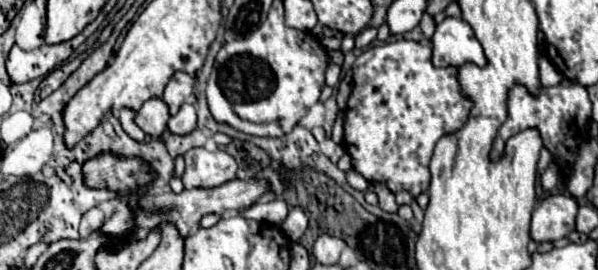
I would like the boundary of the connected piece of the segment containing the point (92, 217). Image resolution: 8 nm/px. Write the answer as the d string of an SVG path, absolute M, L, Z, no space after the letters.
M89 209L89 211L83 215L83 219L81 219L81 227L79 227L81 239L89 237L89 233L95 233L95 231L103 225L103 219L105 219L103 211L99 211L99 209Z

